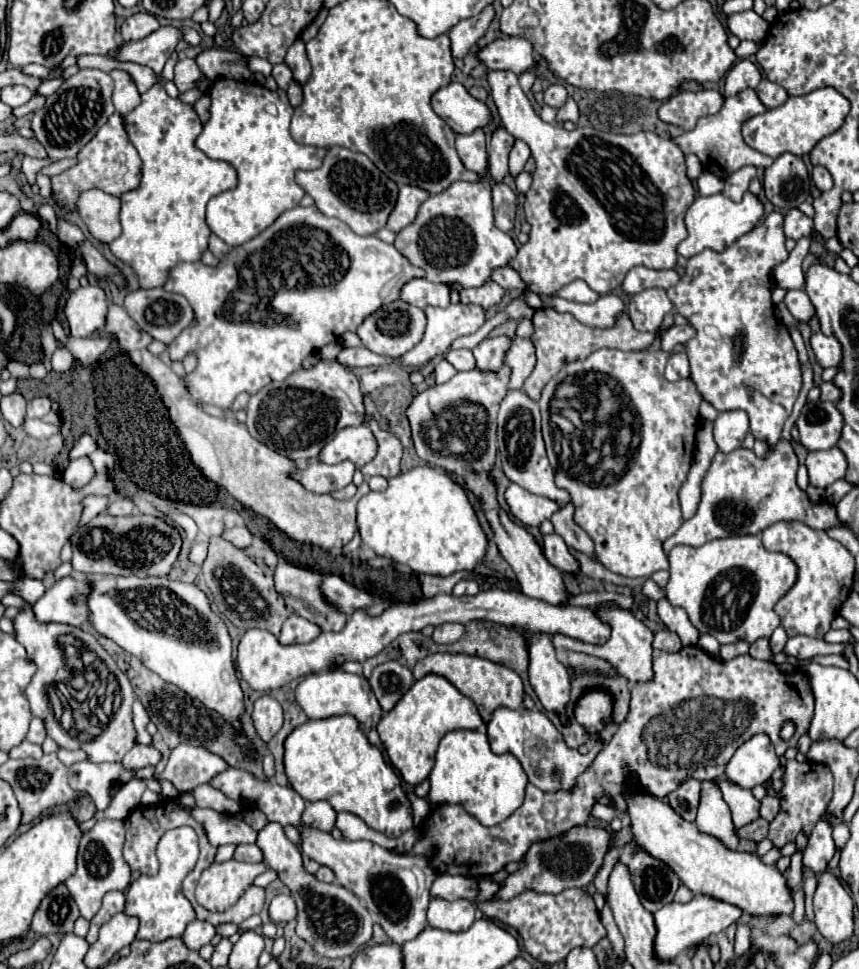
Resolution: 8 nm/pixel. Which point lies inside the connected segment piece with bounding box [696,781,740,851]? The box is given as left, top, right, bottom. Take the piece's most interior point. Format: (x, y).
(713, 818)

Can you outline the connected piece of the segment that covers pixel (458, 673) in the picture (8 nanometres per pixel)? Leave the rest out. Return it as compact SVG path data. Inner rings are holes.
M434 653L434 655L428 655L428 657L420 659L416 663L416 667L412 669L412 673L414 673L416 679L420 679L428 673L436 673L436 675L442 675L448 681L452 681L462 695L470 697L476 703L484 723L490 723L492 713L498 707L508 707L508 709L520 709L522 707L522 697L524 697L522 679L512 669L508 669L504 665L498 665L498 663L492 663L488 659L482 659L482 657Z

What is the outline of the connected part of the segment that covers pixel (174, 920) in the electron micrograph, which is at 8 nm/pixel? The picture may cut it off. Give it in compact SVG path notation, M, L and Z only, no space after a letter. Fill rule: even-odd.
M176 827L162 835L158 843L160 871L154 877L140 875L126 891L126 913L140 919L138 939L164 941L170 937L182 937L186 927L196 919L190 901L180 891L182 879L192 871L198 859L198 837L192 827Z

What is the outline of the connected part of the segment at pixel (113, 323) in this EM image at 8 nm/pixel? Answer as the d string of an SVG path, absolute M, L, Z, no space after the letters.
M114 303L108 309L108 319L106 319L104 329L108 335L114 335L114 339L124 351L144 349L154 341L146 331L140 331L140 327L136 327L136 323L130 319L124 307L114 305Z

